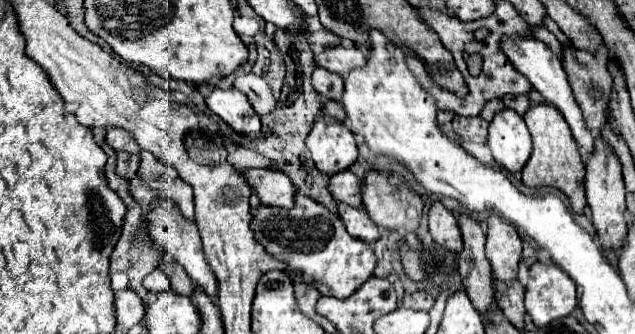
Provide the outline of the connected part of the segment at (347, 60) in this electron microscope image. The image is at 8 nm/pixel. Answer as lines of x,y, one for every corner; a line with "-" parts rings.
332,47
326,49
324,53
316,55
316,63
332,73
338,73
342,77
346,77
352,69
356,67
364,67
366,65
366,57
362,55
362,51
358,47

